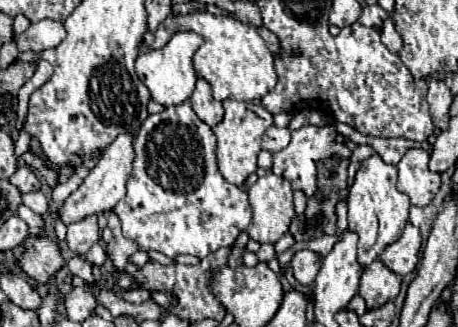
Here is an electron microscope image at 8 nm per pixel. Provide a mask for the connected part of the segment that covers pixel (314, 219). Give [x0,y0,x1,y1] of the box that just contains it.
[289,157,349,241]

